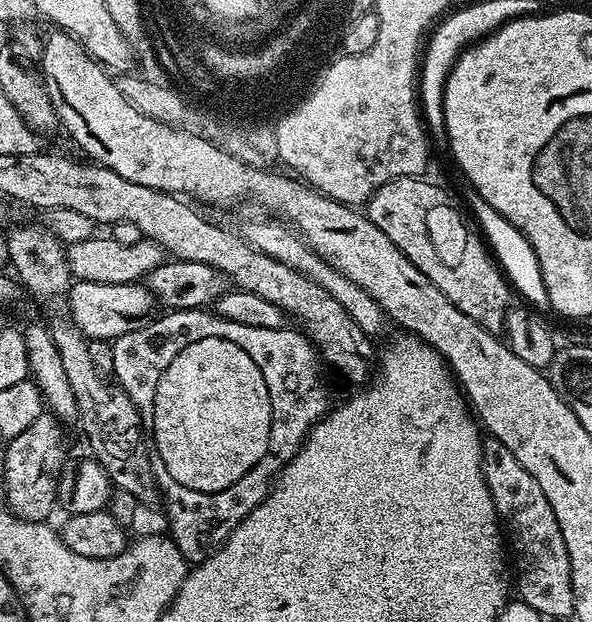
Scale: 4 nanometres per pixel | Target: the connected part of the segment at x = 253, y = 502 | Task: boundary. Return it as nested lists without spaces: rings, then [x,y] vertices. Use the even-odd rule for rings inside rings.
[[[207,308],[203,309],[178,309],[157,316],[148,324],[130,331],[126,335],[116,338],[114,348],[116,358],[111,372],[115,380],[130,395],[133,403],[151,411],[156,404],[156,394],[172,361],[178,359],[192,345],[200,341],[227,341],[248,355],[254,355],[258,363],[264,367],[268,378],[274,387],[274,400],[276,401],[276,423],[272,423],[272,437],[266,447],[266,455],[254,463],[245,477],[238,483],[230,484],[231,489],[236,487],[234,494],[220,497],[220,501],[232,501],[236,495],[236,521],[200,521],[193,525],[177,525],[170,530],[170,536],[182,551],[182,555],[189,563],[205,561],[212,554],[213,549],[218,549],[222,542],[232,534],[232,530],[268,498],[274,482],[284,466],[294,459],[304,440],[308,437],[313,425],[320,422],[320,418],[328,412],[330,402],[324,385],[320,382],[320,369],[316,346],[308,340],[299,328],[285,327],[283,329],[267,329],[266,327],[246,327],[243,323],[232,323],[230,319],[222,319]],[[316,361],[317,365],[316,366]],[[320,368],[320,369],[319,369]]]

